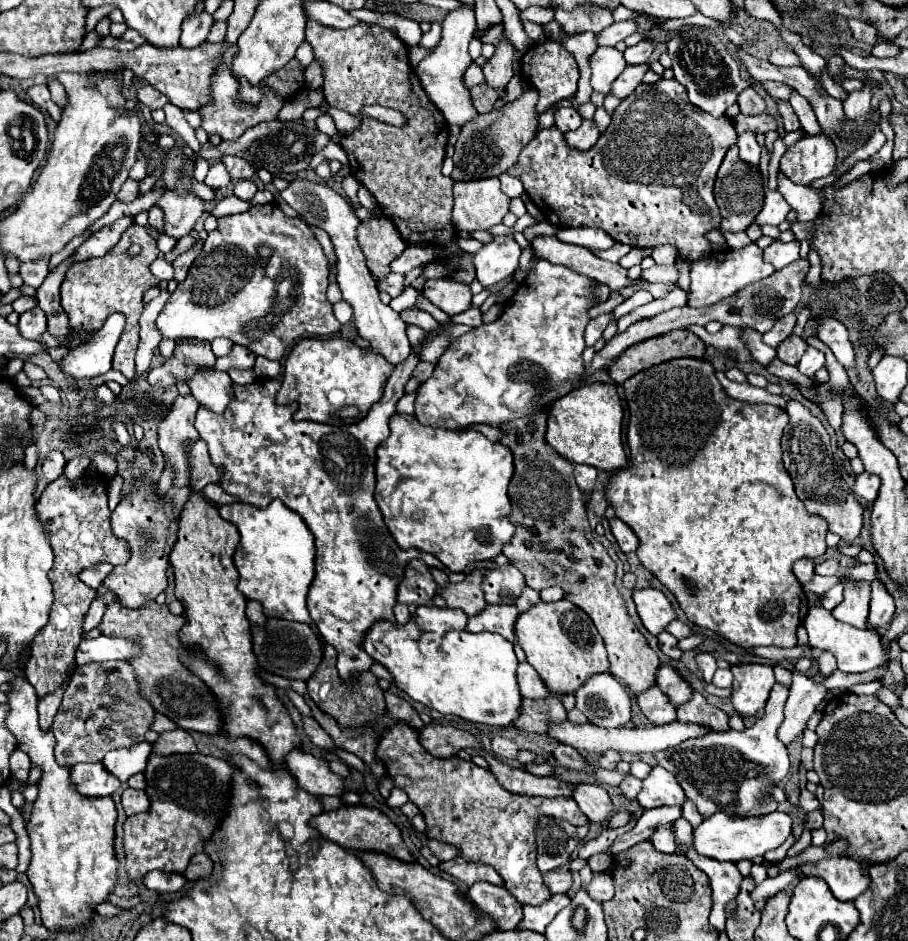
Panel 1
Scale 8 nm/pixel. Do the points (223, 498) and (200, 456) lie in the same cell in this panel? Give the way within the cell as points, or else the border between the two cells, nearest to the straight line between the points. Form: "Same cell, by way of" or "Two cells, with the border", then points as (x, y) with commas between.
Two cells, with the border (201, 492), (201, 490), (204, 489), (204, 487), (207, 487), (208, 485), (220, 484)

